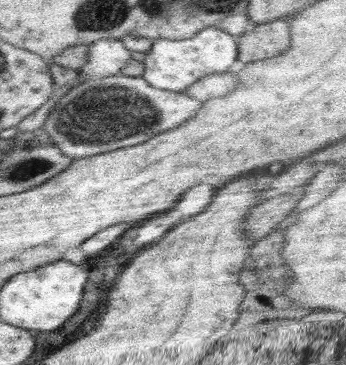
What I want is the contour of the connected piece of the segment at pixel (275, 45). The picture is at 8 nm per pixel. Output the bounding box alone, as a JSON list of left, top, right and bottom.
[238,18,291,65]

